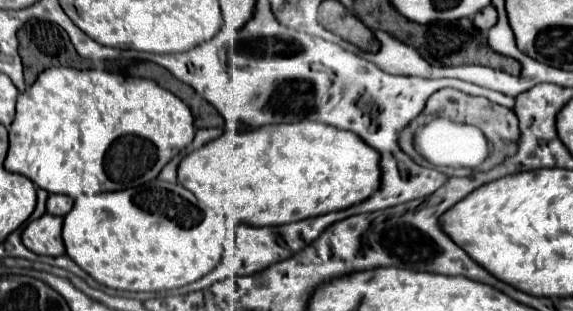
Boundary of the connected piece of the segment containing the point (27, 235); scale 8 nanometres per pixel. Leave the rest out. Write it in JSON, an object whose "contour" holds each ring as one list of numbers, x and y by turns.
{"contour":[[45,213,43,217,31,221,23,229,21,241,29,251,33,251,37,255,59,257,65,253,63,239,61,239,61,227,63,227,61,217,53,217,53,215]]}

